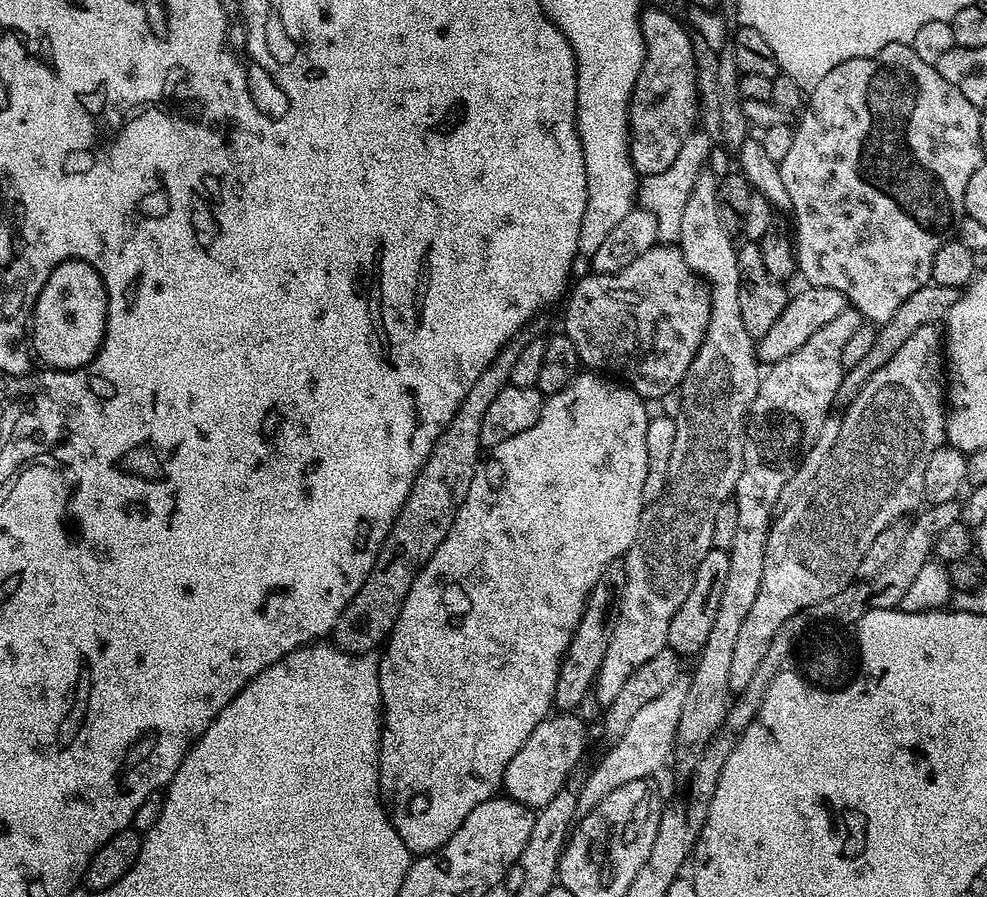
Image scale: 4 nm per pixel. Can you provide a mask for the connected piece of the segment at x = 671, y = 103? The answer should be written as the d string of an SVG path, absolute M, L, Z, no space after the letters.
M645 7L640 13L640 29L644 35L644 65L636 79L632 91L632 101L628 103L628 153L637 173L641 177L662 174L674 166L682 142L697 127L696 115L700 112L700 84L696 81L696 52L692 49L689 29L679 24L668 12L660 8Z

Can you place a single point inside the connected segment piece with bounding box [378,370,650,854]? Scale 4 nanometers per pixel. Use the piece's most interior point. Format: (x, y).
(470, 666)

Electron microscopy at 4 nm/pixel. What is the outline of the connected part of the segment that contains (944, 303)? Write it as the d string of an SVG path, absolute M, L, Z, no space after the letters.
M931 282L922 286L922 290L914 290L914 294L910 294L910 298L906 298L906 302L902 302L902 306L898 306L898 310L894 310L894 318L890 318L886 323L876 328L874 346L862 357L862 362L858 362L858 366L845 371L842 382L838 386L836 404L847 406L852 403L854 398L858 398L862 386L866 386L868 379L878 370L882 370L882 366L886 366L886 362L890 362L890 358L894 358L894 354L898 354L902 342L910 339L910 334L922 330L922 326L939 325L947 317L948 312L954 306L954 302L960 300L960 294L961 289L938 286Z

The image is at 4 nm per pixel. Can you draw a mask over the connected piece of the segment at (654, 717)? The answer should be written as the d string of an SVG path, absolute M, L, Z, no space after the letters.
M680 675L674 682L674 686L669 686L658 698L653 698L646 706L642 706L642 710L638 710L638 714L630 722L630 726L626 726L626 732L621 738L616 740L611 746L610 752L606 753L590 773L581 788L578 788L576 795L575 821L580 821L588 814L592 813L602 801L605 800L614 790L618 790L620 786L624 786L630 778L628 772L628 744L644 744L644 772L643 775L648 778L655 777L655 772L663 766L664 763L669 763L670 757L674 752L676 742L676 731L678 730L678 722L682 718L682 705L686 702L686 690L688 689L688 676Z

